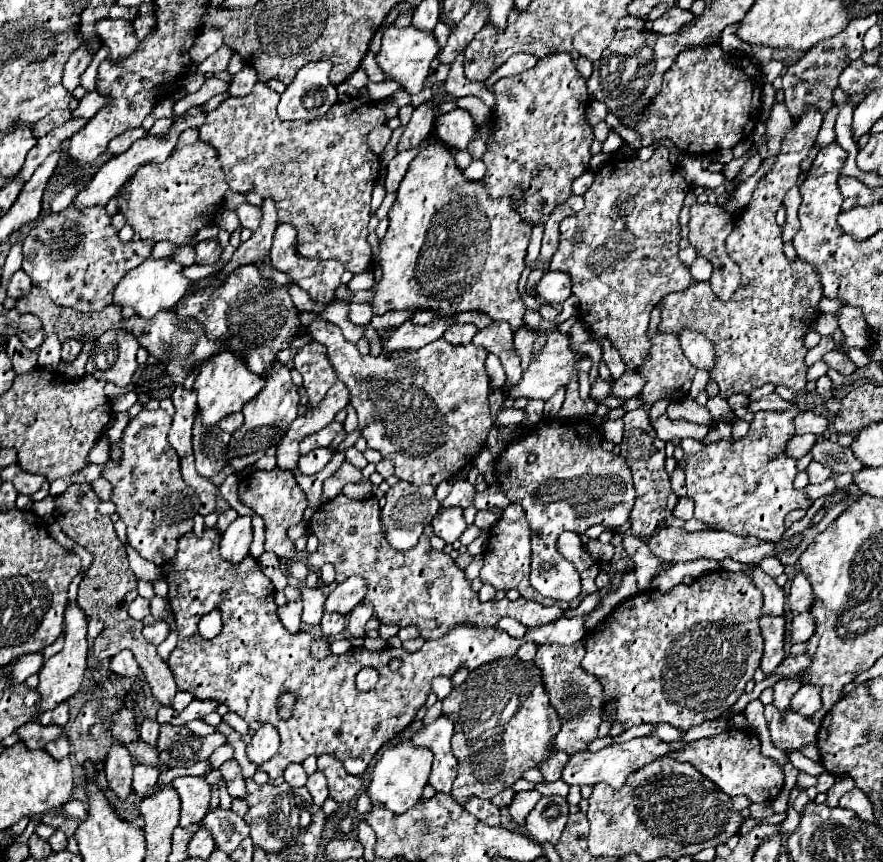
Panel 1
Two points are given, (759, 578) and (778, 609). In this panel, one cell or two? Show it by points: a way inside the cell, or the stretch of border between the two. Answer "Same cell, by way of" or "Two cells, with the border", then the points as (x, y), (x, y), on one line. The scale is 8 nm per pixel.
Same cell, by way of (773, 590)

